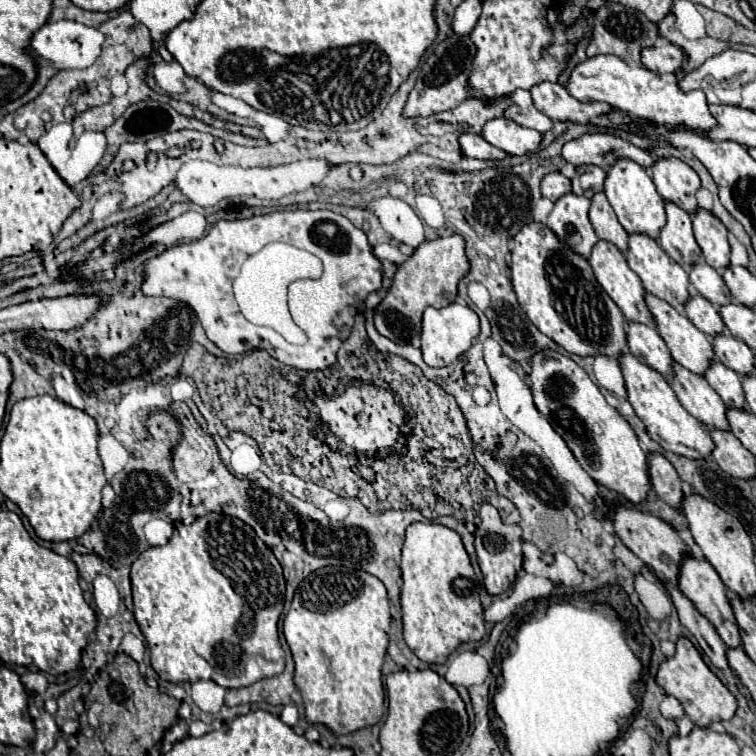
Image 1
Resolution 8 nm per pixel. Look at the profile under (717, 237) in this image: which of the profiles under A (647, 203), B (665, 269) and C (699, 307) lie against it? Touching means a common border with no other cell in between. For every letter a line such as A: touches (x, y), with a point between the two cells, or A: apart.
A: apart
B: apart
C: apart

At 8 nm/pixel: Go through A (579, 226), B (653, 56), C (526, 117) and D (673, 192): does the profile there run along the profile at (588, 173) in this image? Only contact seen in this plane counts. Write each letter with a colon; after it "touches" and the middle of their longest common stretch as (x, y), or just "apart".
A: touches (581, 195)
B: apart
C: apart
D: apart

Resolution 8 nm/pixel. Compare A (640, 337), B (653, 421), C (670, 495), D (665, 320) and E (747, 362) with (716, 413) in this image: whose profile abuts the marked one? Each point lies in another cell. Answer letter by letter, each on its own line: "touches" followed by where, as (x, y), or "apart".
A: touches (673, 372)
B: touches (683, 405)
C: apart
D: touches (688, 369)
E: apart

